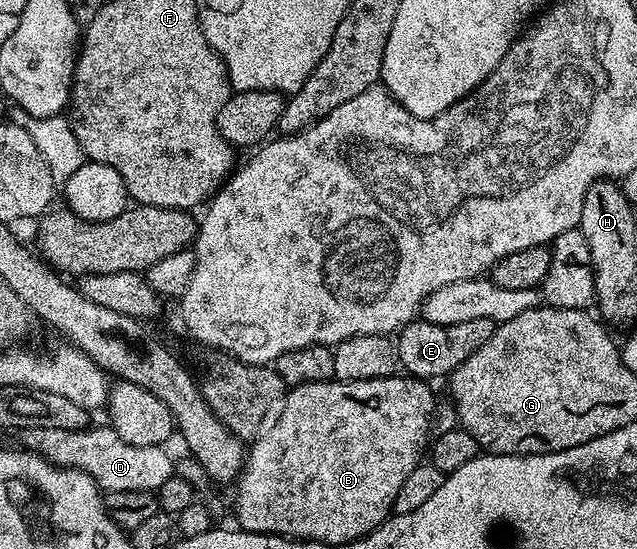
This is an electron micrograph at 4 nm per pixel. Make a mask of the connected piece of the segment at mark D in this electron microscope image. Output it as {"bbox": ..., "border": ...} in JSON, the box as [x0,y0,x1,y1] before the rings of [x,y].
{"bbox":[19,424,174,493],"border":[[[107,424],[86,429],[63,429],[53,425],[32,425],[19,430],[19,444],[44,457],[52,465],[80,469],[88,473],[100,486],[104,493],[114,491],[146,491],[156,490],[166,483],[166,479],[174,476],[174,463],[167,453],[167,448],[134,447],[134,443],[126,443],[122,435],[118,435]]]}

